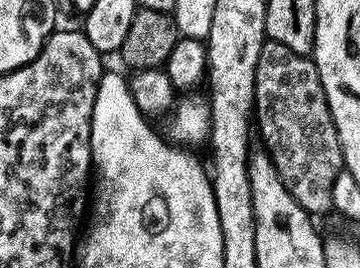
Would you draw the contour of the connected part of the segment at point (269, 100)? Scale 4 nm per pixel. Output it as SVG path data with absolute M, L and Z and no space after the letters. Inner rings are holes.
M265 40L256 68L254 125L286 191L310 215L332 209L334 179L344 169L338 131L326 103L326 91L311 56L303 57L282 43Z

